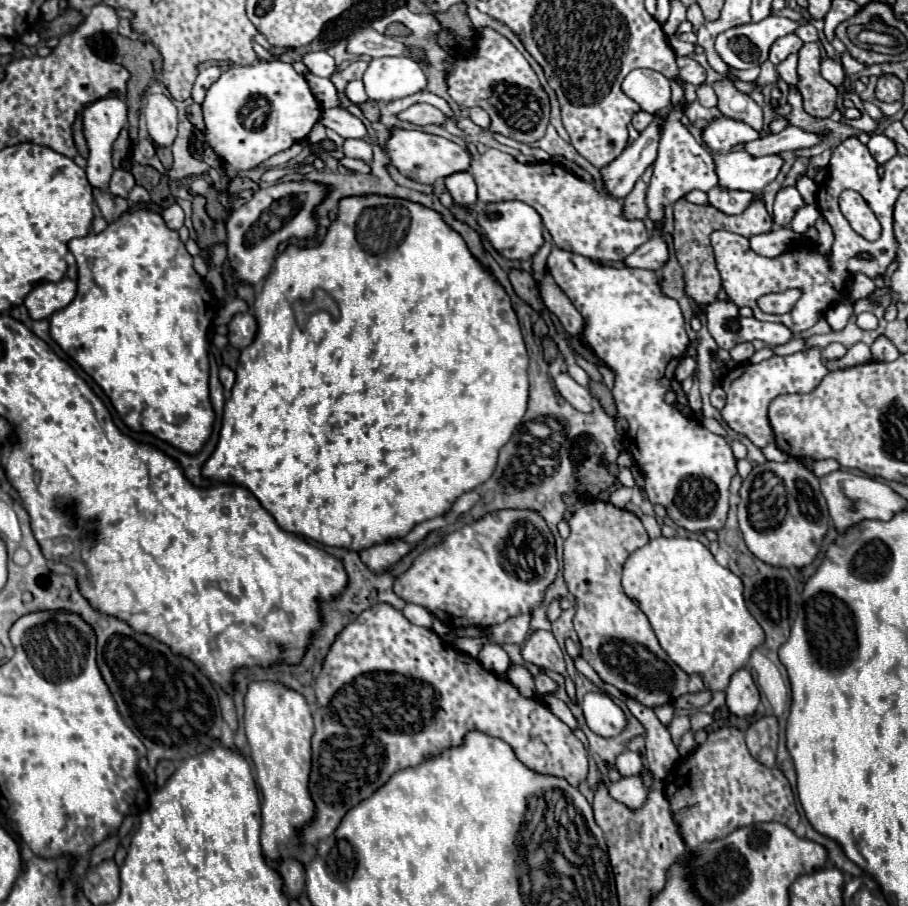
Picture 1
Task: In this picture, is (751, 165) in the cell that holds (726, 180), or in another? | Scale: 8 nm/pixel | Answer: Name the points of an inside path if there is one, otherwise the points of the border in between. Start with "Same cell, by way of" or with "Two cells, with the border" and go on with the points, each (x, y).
Same cell, by way of (731, 174)

